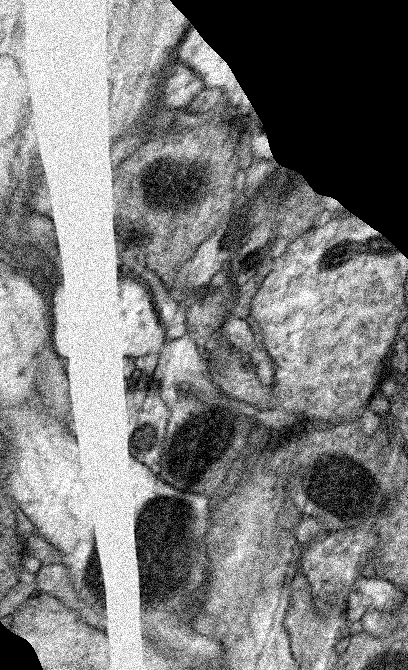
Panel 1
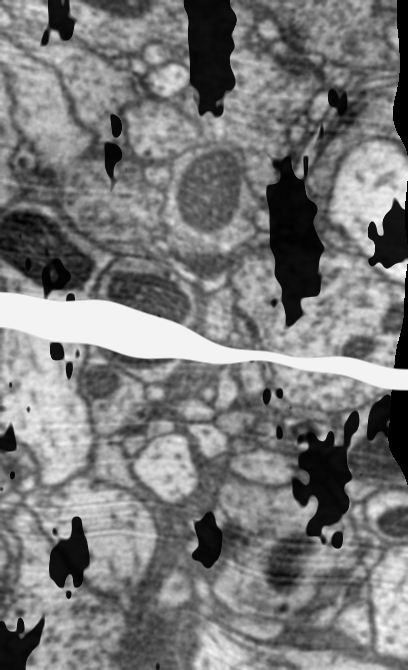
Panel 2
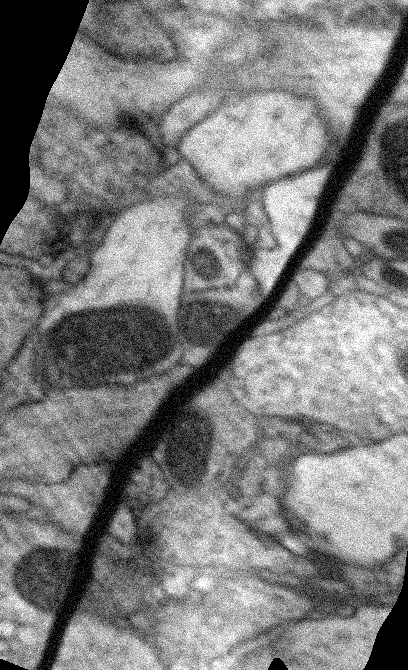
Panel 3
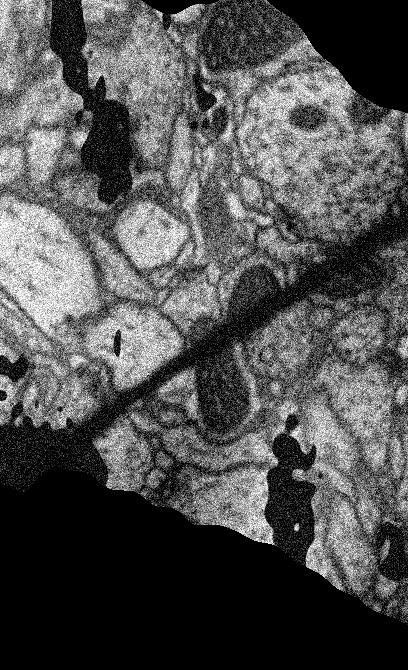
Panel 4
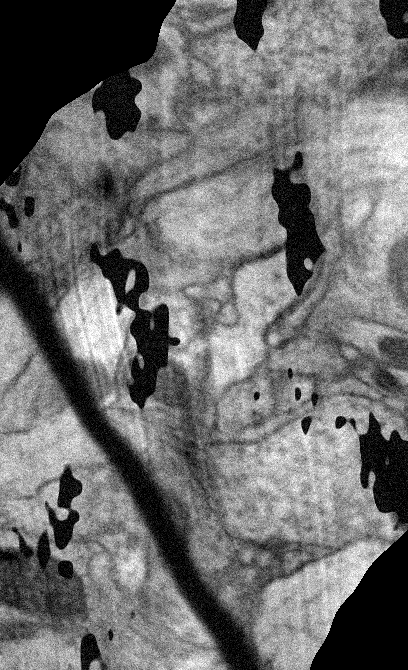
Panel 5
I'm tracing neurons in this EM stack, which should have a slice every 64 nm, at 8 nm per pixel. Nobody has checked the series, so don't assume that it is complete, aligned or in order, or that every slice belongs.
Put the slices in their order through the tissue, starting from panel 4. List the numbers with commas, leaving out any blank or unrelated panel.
4, 2, 1, 5, 3

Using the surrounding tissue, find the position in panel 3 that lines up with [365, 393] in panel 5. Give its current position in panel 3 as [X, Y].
[371, 289]

